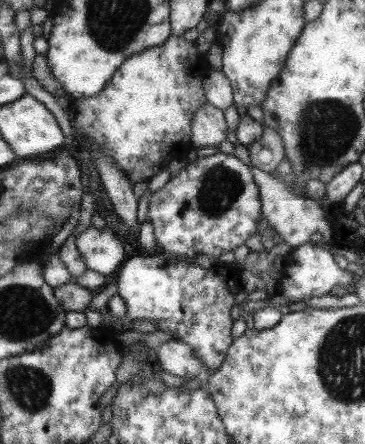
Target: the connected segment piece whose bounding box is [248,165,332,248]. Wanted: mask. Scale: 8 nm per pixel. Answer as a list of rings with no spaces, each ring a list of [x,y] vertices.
[[[255,165],[248,167],[251,171],[251,177],[253,177],[253,183],[261,195],[262,218],[267,221],[268,227],[273,228],[273,231],[281,237],[286,245],[295,248],[309,243],[309,237],[313,233],[319,233],[322,239],[332,234],[328,219],[318,201],[295,195],[287,188],[284,180],[277,179],[269,173],[255,168]]]

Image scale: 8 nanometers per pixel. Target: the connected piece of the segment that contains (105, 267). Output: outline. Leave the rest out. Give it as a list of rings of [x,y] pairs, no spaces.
[[[89,227],[85,230],[76,240],[77,249],[85,262],[87,270],[96,271],[104,277],[111,276],[113,272],[119,272],[119,269],[123,266],[121,262],[125,260],[127,256],[127,250],[125,250],[125,244],[117,238],[117,234],[113,230],[109,230],[108,227],[99,228]]]

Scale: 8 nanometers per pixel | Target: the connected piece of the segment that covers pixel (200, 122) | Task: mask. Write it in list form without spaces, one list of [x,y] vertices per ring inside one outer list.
[[[209,103],[195,111],[194,122],[191,123],[191,146],[195,150],[203,147],[215,147],[226,137],[227,127],[222,110]]]

